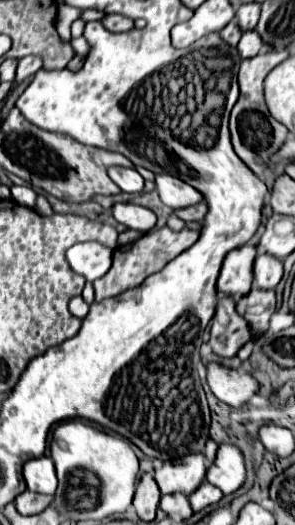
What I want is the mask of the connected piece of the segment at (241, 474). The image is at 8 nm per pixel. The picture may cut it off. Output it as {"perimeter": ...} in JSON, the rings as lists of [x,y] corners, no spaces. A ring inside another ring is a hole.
{"perimeter":[[[233,443],[219,445],[213,465],[207,469],[207,481],[219,487],[225,495],[237,491],[245,483],[245,457]]]}

